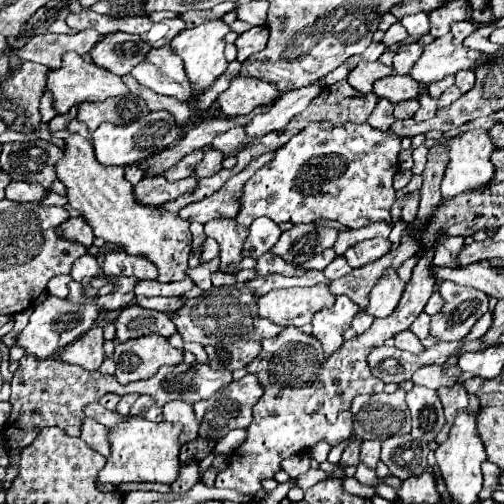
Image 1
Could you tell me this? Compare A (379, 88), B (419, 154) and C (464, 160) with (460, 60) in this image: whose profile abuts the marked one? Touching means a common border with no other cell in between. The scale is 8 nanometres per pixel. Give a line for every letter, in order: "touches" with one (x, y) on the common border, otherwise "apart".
A: touches (415, 79)
B: apart
C: apart

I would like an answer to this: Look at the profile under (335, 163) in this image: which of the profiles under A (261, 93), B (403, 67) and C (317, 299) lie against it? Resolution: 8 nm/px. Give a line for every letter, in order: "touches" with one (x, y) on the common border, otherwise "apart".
A: apart
B: apart
C: apart

